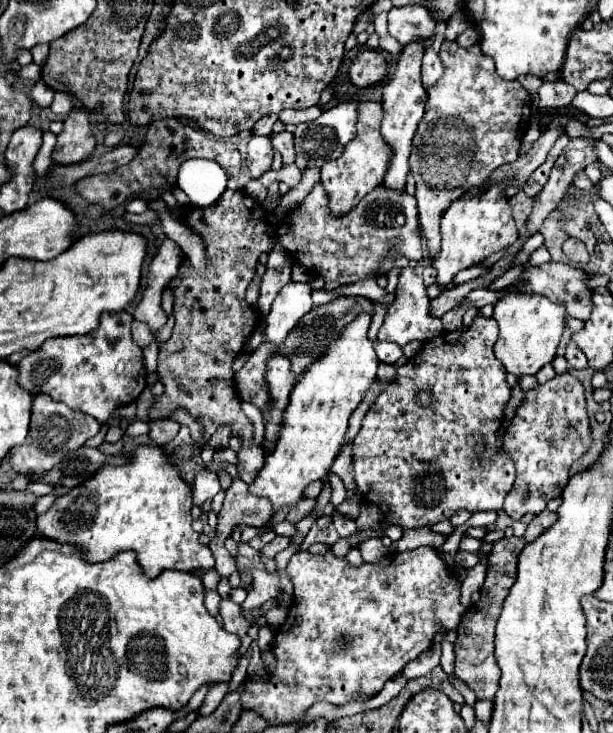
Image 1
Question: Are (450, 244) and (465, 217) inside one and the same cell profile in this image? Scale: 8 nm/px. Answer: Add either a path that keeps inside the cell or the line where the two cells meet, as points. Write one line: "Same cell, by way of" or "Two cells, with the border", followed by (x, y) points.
Same cell, by way of (452, 244)

